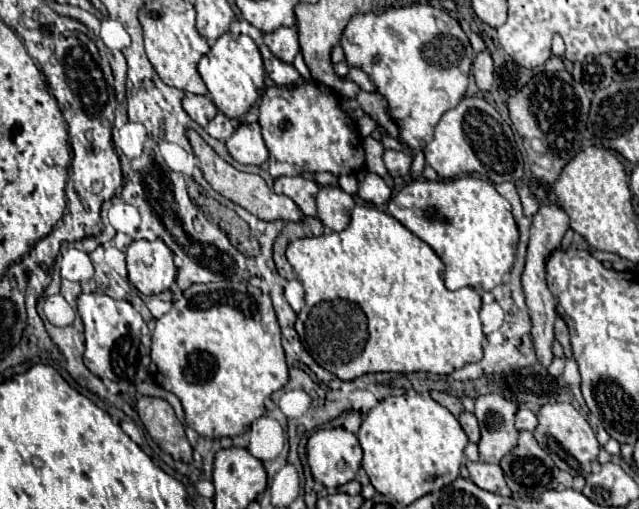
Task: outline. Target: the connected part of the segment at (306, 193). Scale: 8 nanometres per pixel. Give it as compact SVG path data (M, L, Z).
M278 177L274 181L274 191L290 197L306 217L316 217L316 193L320 191L318 183L304 177Z

